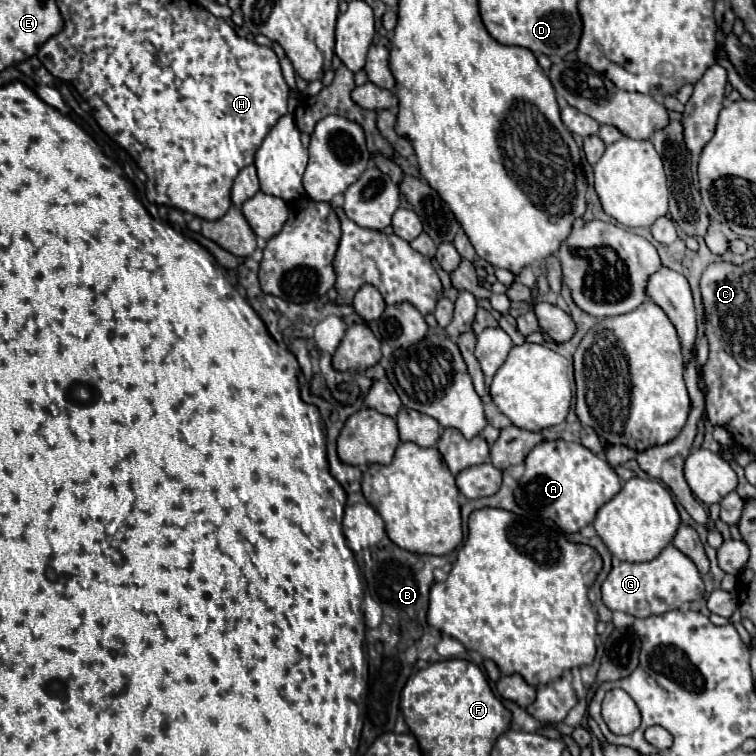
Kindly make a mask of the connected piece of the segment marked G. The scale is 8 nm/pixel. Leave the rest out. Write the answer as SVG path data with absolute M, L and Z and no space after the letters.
M672 543L652 561L644 563L620 563L610 571L602 583L602 601L612 611L624 611L634 617L660 615L672 609L680 609L684 603L700 601L704 597L704 581L694 561L686 557Z

